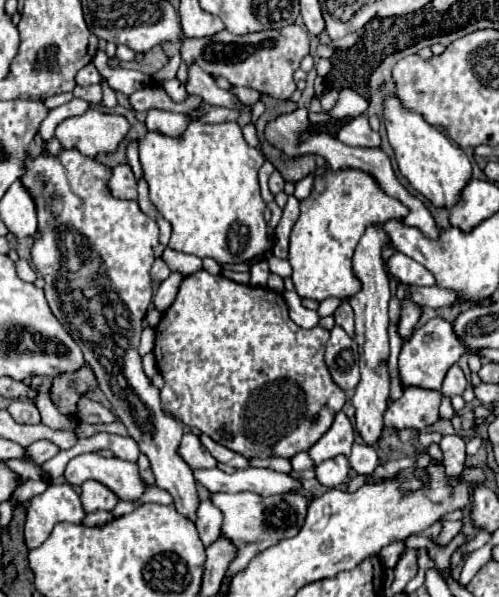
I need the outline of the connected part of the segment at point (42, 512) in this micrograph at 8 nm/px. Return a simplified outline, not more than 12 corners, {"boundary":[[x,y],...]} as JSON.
{"boundary":[[51,483],[31,499],[25,523],[29,549],[55,523],[81,523],[85,511],[69,483]]}

